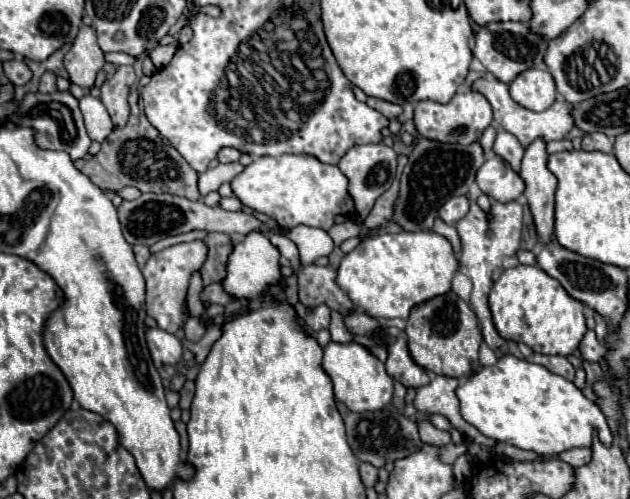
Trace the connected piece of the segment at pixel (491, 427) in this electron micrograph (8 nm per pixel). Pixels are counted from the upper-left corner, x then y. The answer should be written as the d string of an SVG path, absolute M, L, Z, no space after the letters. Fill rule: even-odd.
M512 354L502 356L494 366L480 368L476 374L462 380L456 394L460 400L460 414L468 424L476 426L484 436L494 438L496 442L512 444L520 450L530 450L540 456L556 456L572 448L590 448L594 430L598 432L598 440L604 446L612 446L614 442L614 434L606 422L606 416L602 414L600 406L596 406L596 402L588 400L582 390L562 376L548 372L540 364L514 358Z

